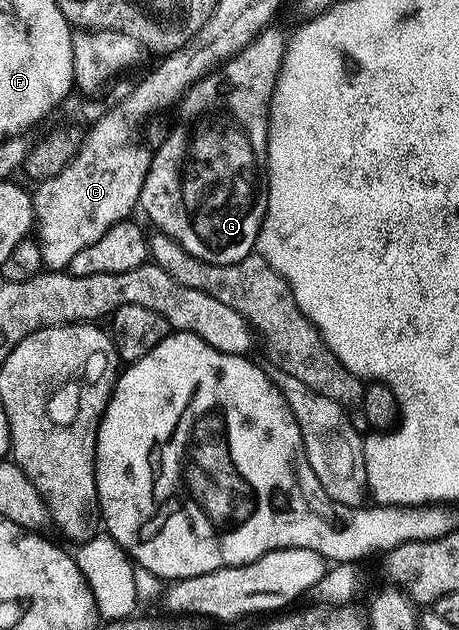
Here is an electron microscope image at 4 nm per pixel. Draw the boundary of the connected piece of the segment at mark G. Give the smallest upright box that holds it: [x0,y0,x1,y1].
[140,29,287,265]

